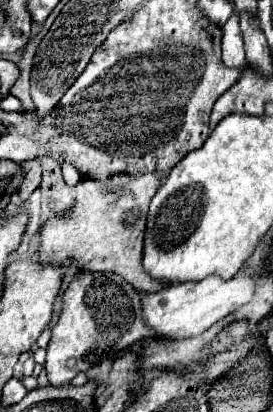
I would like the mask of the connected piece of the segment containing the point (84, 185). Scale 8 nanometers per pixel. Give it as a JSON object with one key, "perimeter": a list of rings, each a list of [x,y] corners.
{"perimeter":[[[119,172],[109,176],[103,184],[99,180],[81,180],[77,188],[75,204],[69,212],[47,220],[37,236],[39,246],[35,258],[41,266],[63,266],[67,260],[75,262],[83,272],[115,272],[123,276],[141,294],[149,290],[161,290],[165,282],[153,282],[149,274],[141,270],[141,234],[145,230],[145,218],[149,200],[159,190],[161,178],[155,172],[127,174]]]}

